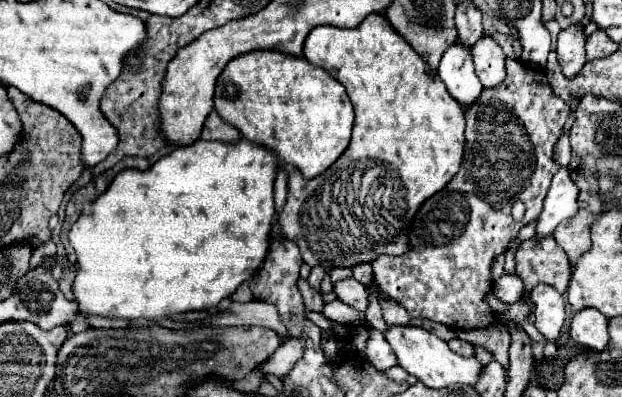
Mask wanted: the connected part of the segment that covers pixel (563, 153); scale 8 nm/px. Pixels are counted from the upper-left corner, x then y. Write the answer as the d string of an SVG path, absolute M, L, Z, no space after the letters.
M562 134L560 140L556 142L554 160L556 160L558 166L568 166L570 164L570 140L568 140L568 134Z

